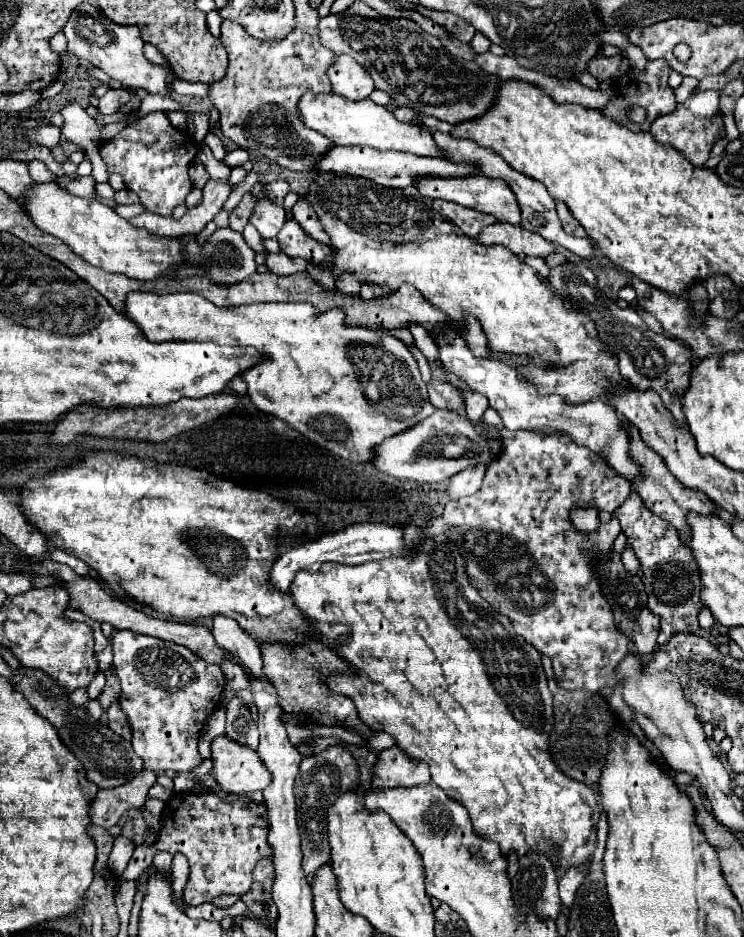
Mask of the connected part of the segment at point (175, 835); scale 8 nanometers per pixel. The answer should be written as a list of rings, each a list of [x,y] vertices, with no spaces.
[[[175,792],[161,812],[159,840],[155,840],[153,846],[139,846],[121,876],[125,880],[139,880],[141,874],[145,874],[151,868],[151,862],[157,852],[173,852],[173,854],[179,852],[179,854],[187,856],[189,866],[191,866],[189,880],[183,888],[183,900],[189,906],[213,902],[213,898],[223,896],[223,894],[243,896],[245,892],[249,892],[249,888],[253,884],[253,868],[257,866],[257,862],[261,858],[273,858],[273,848],[267,844],[267,832],[269,832],[269,822],[267,822],[265,804],[257,804],[247,796],[239,796],[239,794],[219,796],[215,792],[205,792],[205,794],[201,794],[201,792],[185,792],[185,794]]]

